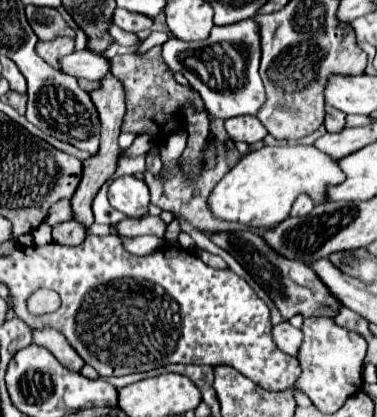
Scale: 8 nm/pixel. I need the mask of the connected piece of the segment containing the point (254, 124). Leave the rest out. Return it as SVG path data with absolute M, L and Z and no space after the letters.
M240 116L240 118L228 118L226 120L226 132L236 140L236 142L246 142L246 144L256 144L266 138L266 128L260 124L256 116Z

